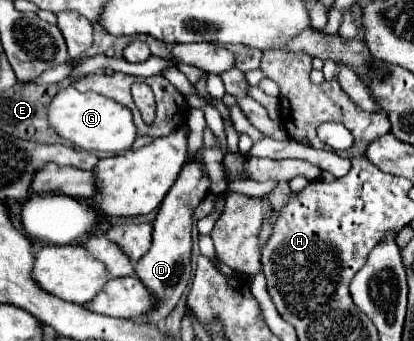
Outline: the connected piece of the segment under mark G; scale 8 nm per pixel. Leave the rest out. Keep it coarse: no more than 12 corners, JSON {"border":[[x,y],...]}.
{"border":[[72,85],[50,127],[84,151],[128,151],[130,109]]}

